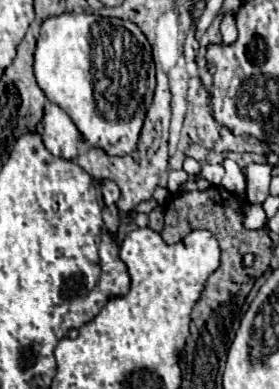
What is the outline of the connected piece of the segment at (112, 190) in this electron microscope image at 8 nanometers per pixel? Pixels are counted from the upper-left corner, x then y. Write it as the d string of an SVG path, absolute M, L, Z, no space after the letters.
M106 179L106 181L102 181L100 191L102 191L102 195L104 195L106 205L116 203L116 201L118 201L118 197L120 197L120 189L118 189L118 185L116 185L114 181L108 181L108 179Z

